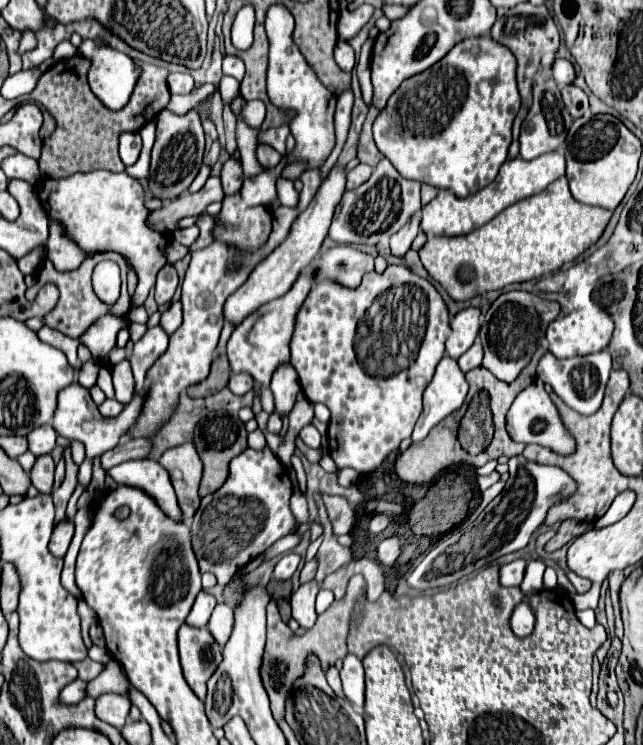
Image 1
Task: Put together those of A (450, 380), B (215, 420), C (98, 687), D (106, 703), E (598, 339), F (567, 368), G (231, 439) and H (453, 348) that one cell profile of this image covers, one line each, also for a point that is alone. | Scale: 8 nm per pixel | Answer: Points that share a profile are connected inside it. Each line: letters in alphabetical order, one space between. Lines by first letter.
A
B G
C
D
E
F
H

